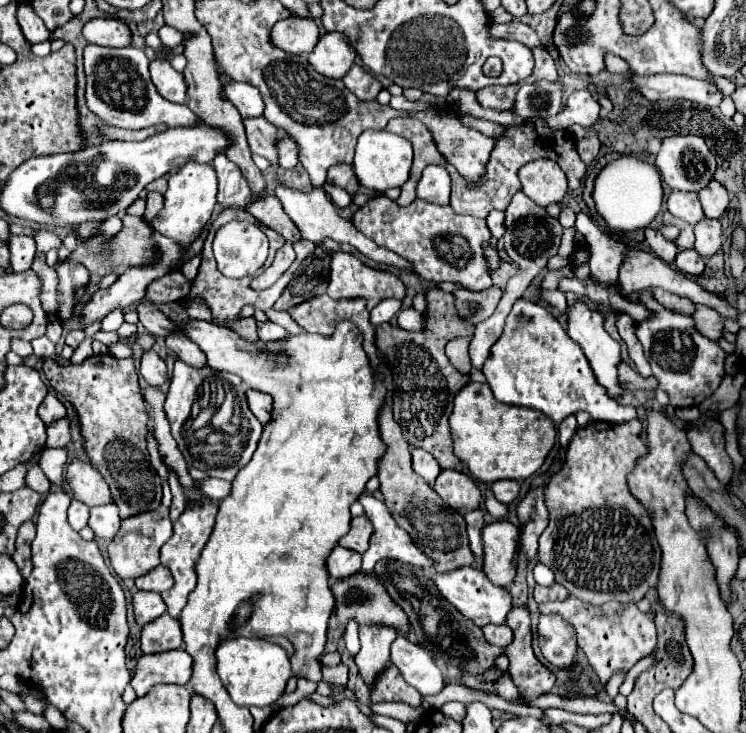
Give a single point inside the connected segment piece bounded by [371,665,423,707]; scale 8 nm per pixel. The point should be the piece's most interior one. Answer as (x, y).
(391, 686)

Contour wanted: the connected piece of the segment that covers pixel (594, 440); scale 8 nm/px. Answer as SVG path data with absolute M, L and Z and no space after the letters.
M631 419L627 423L591 421L577 429L567 447L565 467L545 489L549 525L539 537L539 563L547 565L555 573L555 581L573 597L589 605L605 605L609 601L637 603L659 581L661 549L653 529L653 515L631 495L627 487L627 475L635 469L637 461L647 455L647 451L639 419Z

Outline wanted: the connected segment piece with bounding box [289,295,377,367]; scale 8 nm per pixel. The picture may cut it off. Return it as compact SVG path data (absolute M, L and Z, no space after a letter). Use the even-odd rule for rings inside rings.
M329 295L313 297L289 309L293 321L311 333L333 333L335 323L351 321L365 337L365 351L371 357L371 365L377 367L377 349L375 349L375 327L369 323L369 313L363 299L331 299Z

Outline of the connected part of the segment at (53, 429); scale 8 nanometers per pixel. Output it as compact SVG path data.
M68 418L54 422L46 427L47 441L46 446L51 448L64 447L71 439L70 423Z

